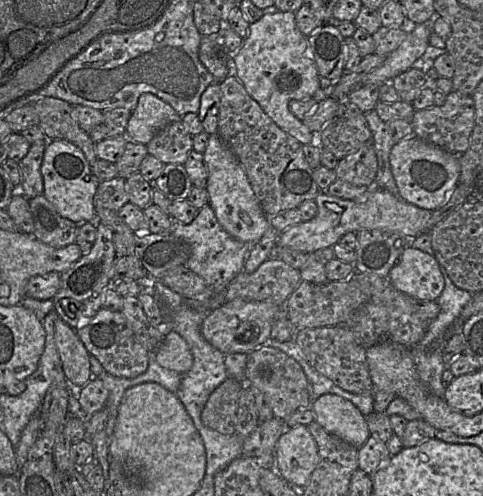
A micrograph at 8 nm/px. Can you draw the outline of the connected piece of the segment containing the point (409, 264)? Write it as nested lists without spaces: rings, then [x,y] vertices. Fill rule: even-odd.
[[[406,247],[388,279],[402,293],[421,299],[436,300],[444,288],[444,278],[434,255]]]

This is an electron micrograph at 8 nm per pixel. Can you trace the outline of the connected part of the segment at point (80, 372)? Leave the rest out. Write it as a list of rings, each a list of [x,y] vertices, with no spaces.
[[[60,316],[55,321],[55,340],[66,379],[71,384],[83,387],[93,375],[89,363],[90,354],[75,329]]]

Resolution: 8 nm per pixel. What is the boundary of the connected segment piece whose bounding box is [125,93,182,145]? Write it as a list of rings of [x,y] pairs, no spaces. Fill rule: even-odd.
[[[143,93],[131,112],[125,136],[127,141],[147,145],[160,130],[181,118],[169,104],[156,95]]]

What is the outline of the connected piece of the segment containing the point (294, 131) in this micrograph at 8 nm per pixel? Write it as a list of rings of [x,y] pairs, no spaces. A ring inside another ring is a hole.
[[[295,12],[264,13],[263,16],[248,27],[240,49],[233,54],[234,75],[240,80],[247,93],[260,105],[262,110],[286,133],[297,139],[302,145],[316,140],[316,135],[299,120],[289,109],[291,100],[314,97],[319,100],[320,81],[308,37],[303,35],[295,20]]]

